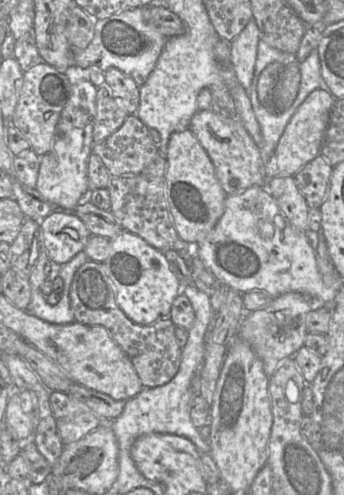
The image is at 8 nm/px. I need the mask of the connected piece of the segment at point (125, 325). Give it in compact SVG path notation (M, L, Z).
M88 261L76 271L69 298L75 322L106 328L132 361L144 387L166 384L175 376L182 358L182 347L175 335L176 325L170 318L160 319L150 325L139 325L131 321L116 303L115 286L107 276L102 262Z

